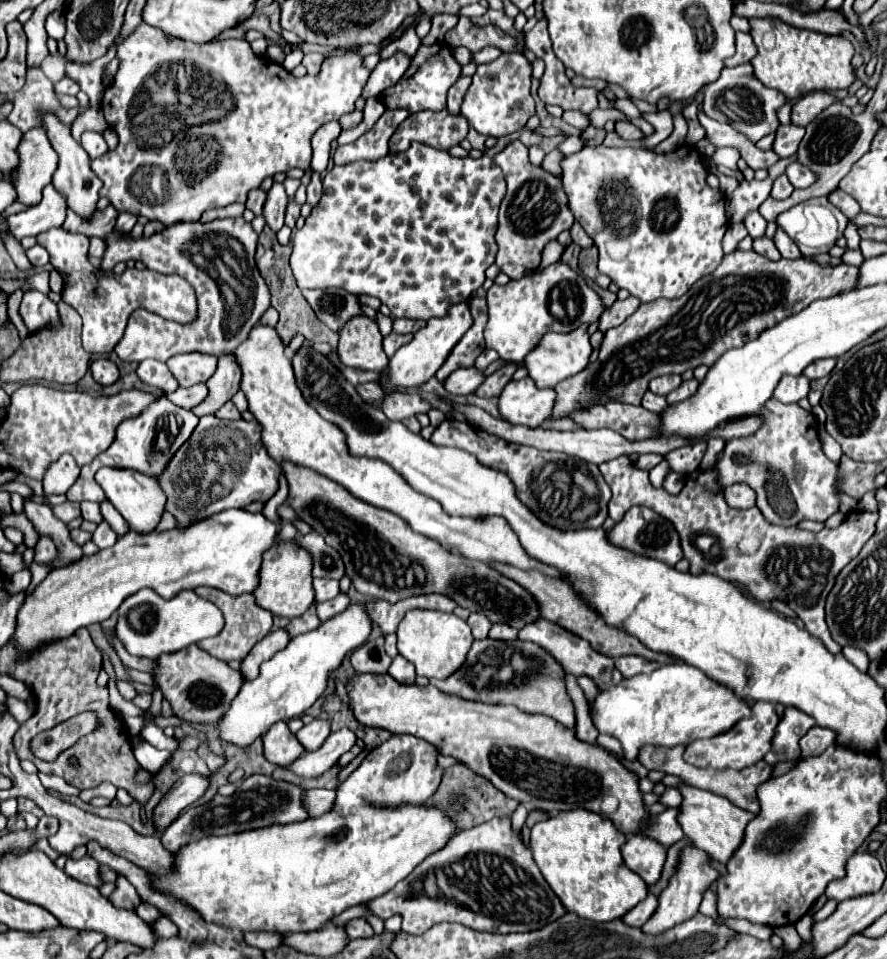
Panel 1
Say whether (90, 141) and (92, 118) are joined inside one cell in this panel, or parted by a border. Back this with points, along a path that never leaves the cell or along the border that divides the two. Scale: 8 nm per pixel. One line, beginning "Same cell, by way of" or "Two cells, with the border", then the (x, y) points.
Two cells, with the border (80, 142), (81, 135), (85, 131), (96, 131), (103, 134)

